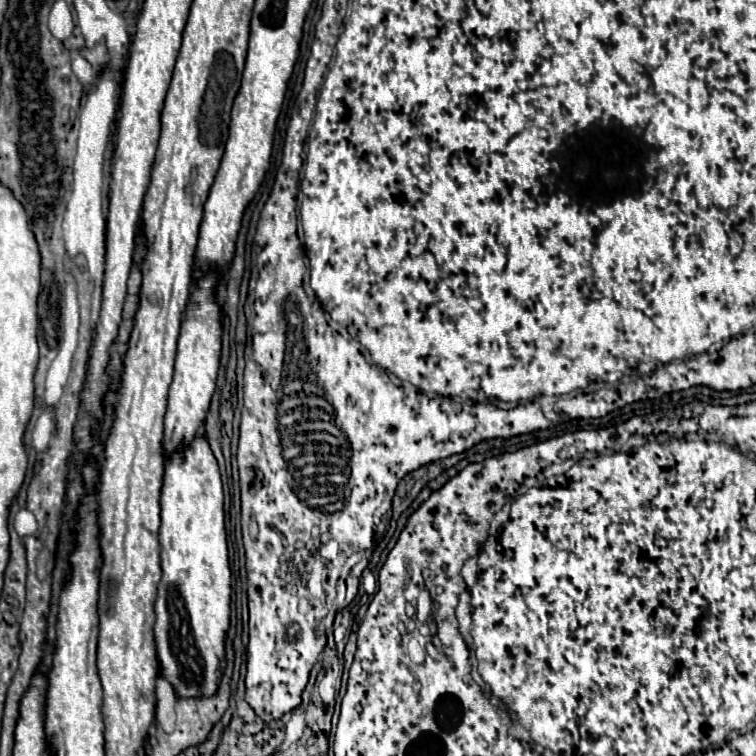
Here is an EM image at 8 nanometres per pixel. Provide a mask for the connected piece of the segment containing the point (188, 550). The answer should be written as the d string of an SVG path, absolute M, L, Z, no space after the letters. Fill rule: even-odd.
M195 438L187 446L187 452L177 452L167 462L159 516L163 576L155 600L155 646L161 676L173 686L179 698L207 698L217 692L225 672L231 570L225 538L223 486L217 460L205 438Z

